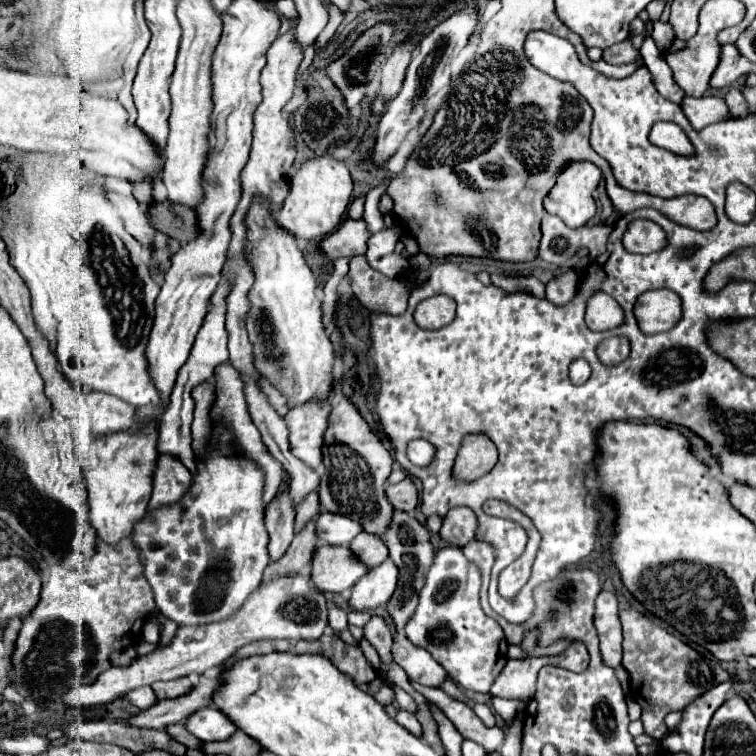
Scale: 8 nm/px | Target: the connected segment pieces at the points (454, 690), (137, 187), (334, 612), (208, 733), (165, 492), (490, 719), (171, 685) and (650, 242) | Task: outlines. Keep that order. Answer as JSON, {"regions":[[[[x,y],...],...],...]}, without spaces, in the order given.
{"regions":[[[[446,680],[446,682],[440,686],[440,690],[444,690],[450,698],[456,698],[456,700],[460,700],[460,702],[468,702],[466,694],[464,694],[452,680]]],[[[144,178],[144,180],[138,180],[138,182],[130,182],[130,186],[132,186],[132,194],[138,200],[138,204],[148,212],[150,206],[154,204],[154,196],[152,196],[154,184],[152,184],[152,180]]],[[[330,604],[328,606],[328,622],[330,622],[330,626],[332,626],[334,632],[340,632],[340,630],[348,628],[346,612],[340,606],[336,606],[336,604]]],[[[206,706],[200,708],[198,712],[192,712],[184,720],[188,732],[192,732],[200,740],[226,740],[230,738],[238,728],[216,708],[216,706]]],[[[158,454],[152,480],[154,490],[148,508],[160,508],[162,504],[174,504],[174,500],[186,492],[186,484],[190,484],[190,470],[176,456]]],[[[474,704],[474,712],[476,712],[476,716],[478,716],[486,726],[496,726],[496,718],[494,718],[494,714],[492,714],[492,710],[490,710],[488,706],[484,706],[484,704]]],[[[178,678],[178,680],[172,680],[172,682],[152,684],[152,690],[154,690],[158,700],[180,698],[180,696],[184,696],[184,694],[188,694],[192,690],[192,682],[188,678]]],[[[634,220],[624,234],[624,248],[634,254],[650,254],[666,246],[666,234],[656,222]]]]}

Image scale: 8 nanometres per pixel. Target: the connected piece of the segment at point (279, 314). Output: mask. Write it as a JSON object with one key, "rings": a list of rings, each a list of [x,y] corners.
{"rings":[[[256,200],[246,214],[246,226],[250,232],[250,260],[254,260],[254,274],[256,282],[250,290],[250,316],[246,318],[246,328],[250,342],[254,344],[254,356],[258,356],[258,368],[266,372],[266,378],[288,398],[290,408],[302,404],[310,398],[322,398],[330,392],[330,384],[334,380],[334,348],[330,338],[322,328],[322,312],[320,312],[320,298],[316,296],[316,278],[308,268],[302,252],[298,250],[298,240],[288,232],[282,232],[272,222],[266,222],[268,216],[268,202]]]}

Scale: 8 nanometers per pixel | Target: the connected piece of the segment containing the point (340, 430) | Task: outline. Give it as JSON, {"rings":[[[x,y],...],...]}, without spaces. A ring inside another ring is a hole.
{"rings":[[[346,396],[336,404],[336,410],[332,408],[330,412],[322,454],[326,474],[320,480],[320,504],[330,512],[342,512],[344,516],[362,520],[366,532],[384,534],[392,512],[384,492],[384,484],[390,476],[392,456]]]}

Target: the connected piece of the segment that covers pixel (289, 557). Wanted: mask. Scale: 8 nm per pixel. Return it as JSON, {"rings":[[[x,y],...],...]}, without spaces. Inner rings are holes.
{"rings":[[[310,520],[300,530],[296,530],[296,536],[290,548],[286,550],[286,554],[278,562],[272,562],[266,568],[264,580],[272,580],[274,576],[280,576],[286,572],[310,572],[310,562],[316,548],[318,548],[316,520]]]}

